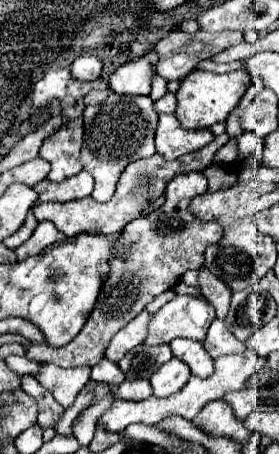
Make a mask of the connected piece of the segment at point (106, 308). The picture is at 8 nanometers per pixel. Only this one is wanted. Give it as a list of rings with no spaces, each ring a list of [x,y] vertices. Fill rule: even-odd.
[[[187,172],[175,176],[167,184],[165,204],[141,218],[129,222],[121,238],[117,240],[115,254],[109,260],[109,276],[105,278],[95,308],[91,310],[83,330],[65,346],[53,348],[45,344],[31,344],[27,350],[27,358],[35,362],[53,362],[61,368],[75,366],[93,366],[105,354],[111,338],[137,314],[145,310],[145,306],[165,292],[173,288],[187,270],[199,270],[203,266],[203,252],[209,244],[215,244],[223,236],[223,228],[217,222],[201,222],[193,218],[187,210],[191,198],[203,194],[207,190],[207,178],[201,172]]]

